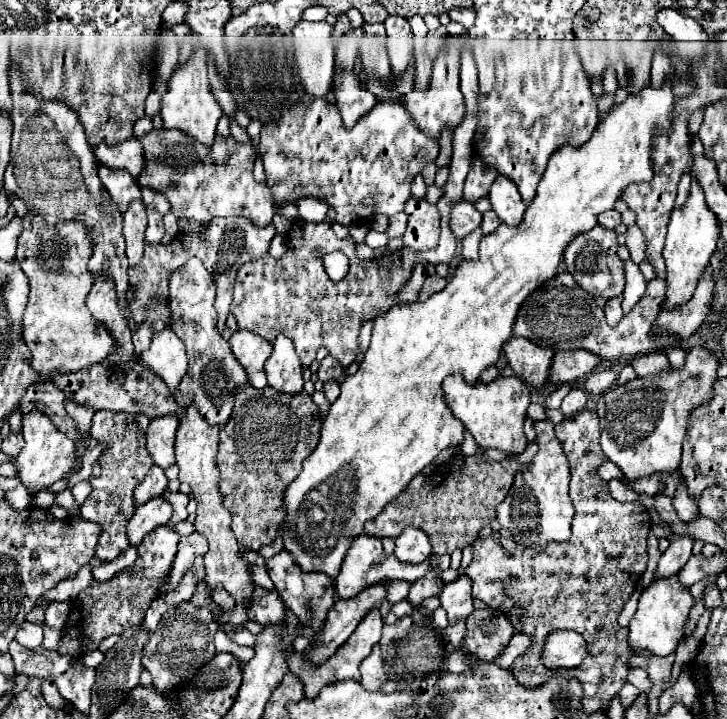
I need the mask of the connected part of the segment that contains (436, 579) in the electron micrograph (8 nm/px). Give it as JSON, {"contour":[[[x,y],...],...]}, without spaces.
{"contour":[[[428,569],[426,575],[418,581],[414,581],[410,585],[410,595],[408,601],[418,607],[422,599],[426,597],[438,597],[438,593],[444,589],[444,581],[442,581],[442,571],[440,569]]]}

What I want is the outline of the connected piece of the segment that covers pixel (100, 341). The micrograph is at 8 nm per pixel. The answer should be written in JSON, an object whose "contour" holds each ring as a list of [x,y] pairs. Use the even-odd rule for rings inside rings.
{"contour":[[[28,213],[24,217],[24,229],[18,237],[18,251],[16,259],[22,265],[22,271],[26,273],[30,281],[30,299],[26,305],[24,313],[24,323],[22,323],[22,333],[28,349],[32,351],[32,367],[40,373],[40,379],[50,379],[54,371],[60,373],[72,373],[82,367],[94,365],[110,357],[120,349],[120,343],[112,337],[112,333],[100,325],[92,313],[86,307],[86,297],[92,289],[92,273],[88,271],[86,261],[90,261],[92,255],[92,237],[88,237],[90,231],[84,221],[72,219],[72,221],[58,221],[50,225],[44,217]]]}

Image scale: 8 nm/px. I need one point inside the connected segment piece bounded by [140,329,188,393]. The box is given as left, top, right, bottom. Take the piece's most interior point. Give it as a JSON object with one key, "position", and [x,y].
{"position":[166,357]}

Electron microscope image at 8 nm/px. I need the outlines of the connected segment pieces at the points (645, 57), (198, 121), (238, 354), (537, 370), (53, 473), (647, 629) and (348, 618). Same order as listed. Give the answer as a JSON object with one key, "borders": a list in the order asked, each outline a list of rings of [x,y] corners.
{"borders":[[[[576,39],[578,55],[582,59],[582,65],[588,77],[602,77],[604,69],[610,65],[618,75],[619,87],[628,87],[626,90],[629,94],[638,93],[638,89],[650,81],[650,59],[658,45],[662,45],[662,41],[646,43],[646,41],[580,41]]],[[[196,47],[188,63],[178,65],[172,77],[168,79],[168,93],[162,95],[162,121],[164,127],[168,129],[180,129],[188,133],[190,137],[198,139],[206,147],[212,147],[214,135],[216,135],[216,125],[218,119],[224,115],[222,107],[218,105],[216,97],[212,95],[210,89],[210,79],[208,79],[208,67],[206,67],[206,49]]],[[[238,329],[230,337],[230,347],[232,347],[234,357],[246,369],[248,381],[256,389],[264,389],[268,385],[268,379],[264,373],[264,363],[272,353],[272,343],[260,335]]],[[[512,337],[502,347],[510,367],[514,373],[526,381],[528,385],[540,389],[548,377],[548,365],[552,361],[554,351],[542,349],[524,337]]],[[[32,409],[30,413],[26,413],[22,417],[22,435],[24,435],[24,449],[20,451],[20,455],[16,457],[16,465],[20,471],[20,481],[30,489],[30,493],[42,491],[48,485],[60,481],[72,467],[74,467],[74,441],[68,439],[68,435],[64,435],[54,423],[52,419],[42,413],[40,409]]],[[[668,577],[664,581],[654,581],[640,595],[638,611],[628,625],[628,629],[630,629],[628,643],[630,643],[632,651],[648,651],[658,657],[666,657],[666,655],[674,653],[678,641],[684,637],[686,619],[688,619],[692,605],[694,605],[694,599],[692,599],[690,591],[684,589],[684,585],[676,585],[676,577]]],[[[376,583],[360,591],[352,599],[338,599],[336,605],[330,609],[322,637],[314,651],[308,653],[312,663],[322,663],[336,653],[336,649],[352,635],[358,623],[372,611],[380,609],[382,601],[386,599],[386,583]]]]}

